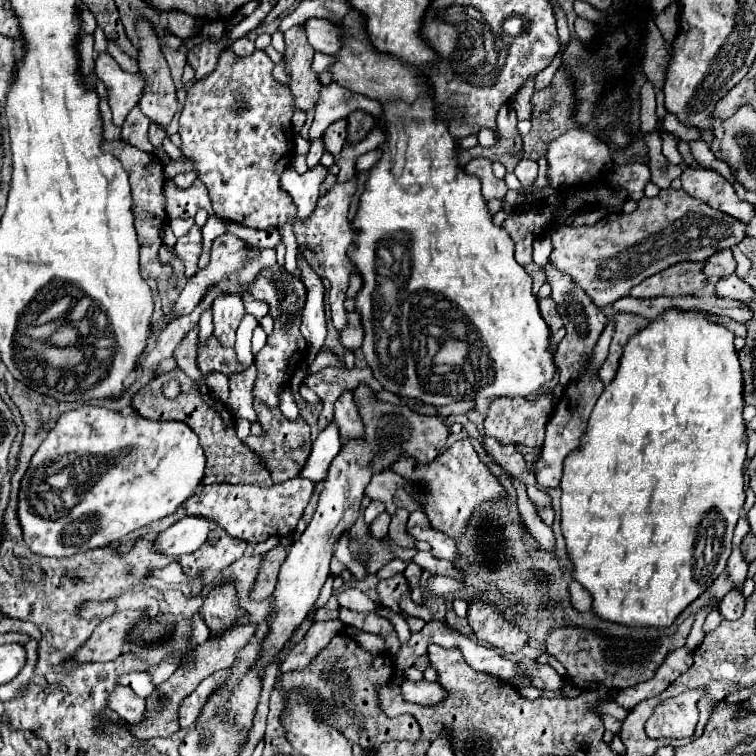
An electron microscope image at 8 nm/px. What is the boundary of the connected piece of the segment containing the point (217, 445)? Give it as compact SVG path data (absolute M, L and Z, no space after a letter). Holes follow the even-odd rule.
M181 369L173 373L161 373L155 381L151 381L145 389L141 389L133 397L133 407L141 417L147 417L153 421L183 421L195 431L207 455L203 485L207 483L249 483L259 487L273 485L271 471L263 467L263 459L253 449L249 449L237 439L235 417L229 413L229 409L221 401L211 397L205 381L191 381ZM169 379L177 379L181 383L181 393L175 399L167 399L161 391L163 383Z

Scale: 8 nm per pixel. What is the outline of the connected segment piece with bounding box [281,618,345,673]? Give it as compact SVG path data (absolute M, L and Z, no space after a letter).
M339 618L314 622L302 641L295 645L289 651L289 655L283 659L281 672L304 669L335 635L343 631L344 627L344 623Z

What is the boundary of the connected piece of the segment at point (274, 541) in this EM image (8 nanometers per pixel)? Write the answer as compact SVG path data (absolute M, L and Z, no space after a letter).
M274 535L274 536L270 536L264 542L256 544L254 546L253 555L264 555L264 554L266 554L268 551L273 549L275 546L279 545L279 539L280 539L280 536Z

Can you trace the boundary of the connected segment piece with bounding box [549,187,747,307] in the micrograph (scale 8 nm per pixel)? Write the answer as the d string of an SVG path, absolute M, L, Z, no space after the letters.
M661 189L657 197L643 197L639 207L633 213L609 213L601 221L591 227L573 227L559 225L551 231L553 253L549 255L549 263L555 265L561 273L569 275L597 307L605 307L615 303L617 299L629 295L629 289L649 279L651 275L681 263L681 261L707 261L715 251L731 249L739 245L747 237L747 223L739 219L731 219L731 215L723 215L723 211L715 211L707 207L707 203L687 195L683 189Z

